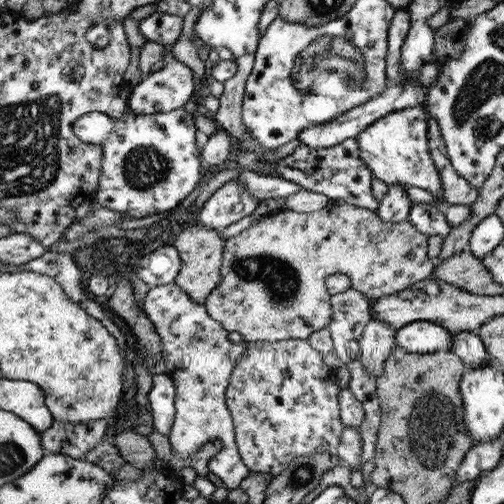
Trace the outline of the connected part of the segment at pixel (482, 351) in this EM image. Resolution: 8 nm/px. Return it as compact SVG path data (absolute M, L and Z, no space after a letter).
M456 332L452 334L452 343L453 353L462 359L466 369L482 368L493 361L477 332Z

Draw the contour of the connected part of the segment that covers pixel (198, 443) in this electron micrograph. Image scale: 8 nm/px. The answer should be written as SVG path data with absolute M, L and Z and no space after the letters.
M176 282L151 287L144 299L144 314L154 324L160 338L162 338L162 358L166 358L166 372L174 381L175 418L171 430L167 435L174 451L175 457L184 459L198 449L202 449L208 441L220 439L222 450L209 460L208 469L210 477L217 483L224 483L228 491L239 488L240 483L248 476L249 468L242 462L240 451L236 444L236 428L233 426L233 415L230 414L226 391L230 384L230 376L236 362L246 352L246 342L234 343L228 338L229 331L214 320L208 313L208 308L201 303L194 302L186 291L182 290Z

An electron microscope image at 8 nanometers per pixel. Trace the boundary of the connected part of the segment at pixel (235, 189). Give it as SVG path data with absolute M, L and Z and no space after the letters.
M233 179L214 191L192 222L222 234L228 226L252 214L258 204L250 194L246 194L244 186Z

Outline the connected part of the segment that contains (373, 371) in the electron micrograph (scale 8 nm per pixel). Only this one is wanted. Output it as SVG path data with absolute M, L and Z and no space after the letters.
M372 317L362 335L360 335L360 354L362 366L366 368L366 372L374 378L384 374L384 362L391 354L396 344L396 330L390 327L388 323Z

